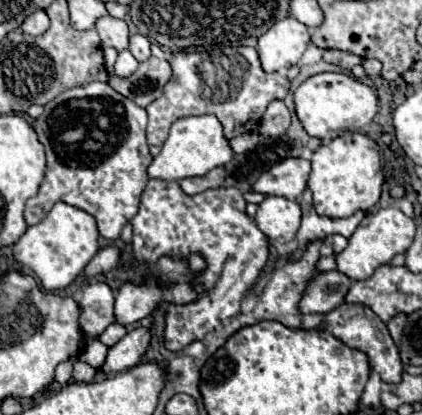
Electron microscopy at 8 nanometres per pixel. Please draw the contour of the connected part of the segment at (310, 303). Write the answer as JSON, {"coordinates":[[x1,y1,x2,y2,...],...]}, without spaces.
{"coordinates":[[333,270,333,272,321,272,315,276,299,302,299,308,303,314,327,314,329,310,341,306,345,302,345,294,349,292,351,278]]}

